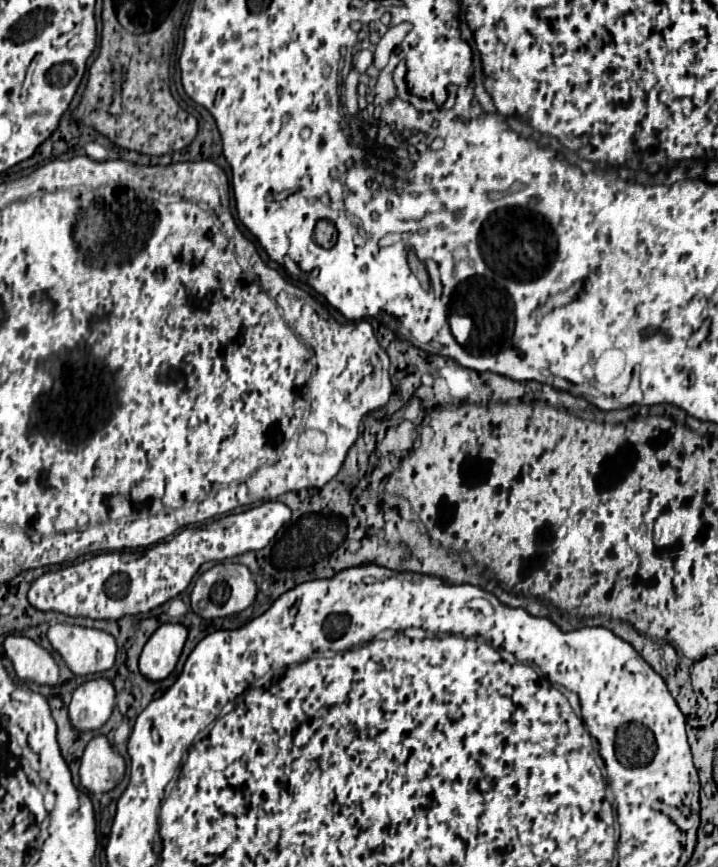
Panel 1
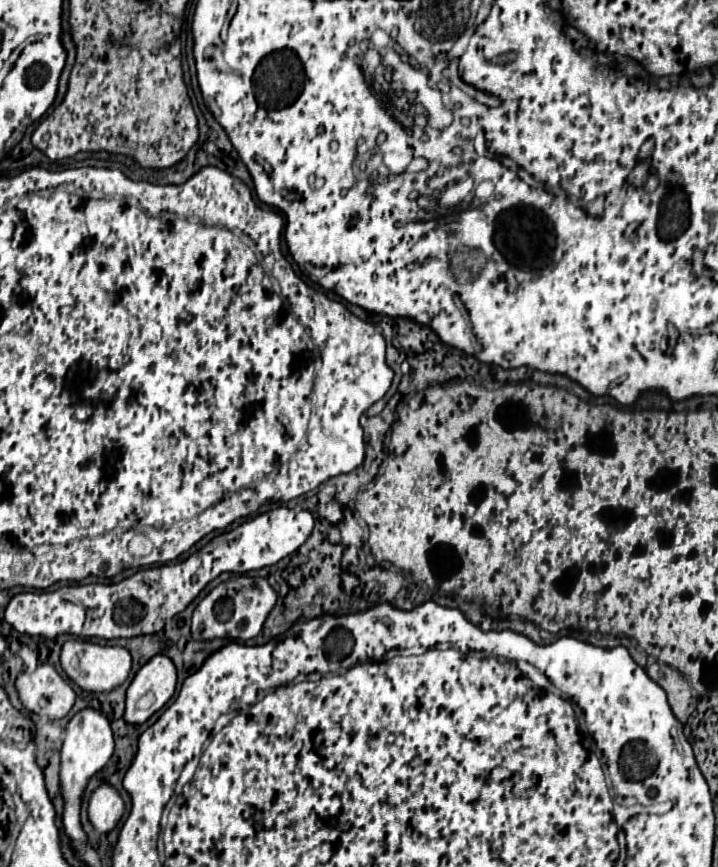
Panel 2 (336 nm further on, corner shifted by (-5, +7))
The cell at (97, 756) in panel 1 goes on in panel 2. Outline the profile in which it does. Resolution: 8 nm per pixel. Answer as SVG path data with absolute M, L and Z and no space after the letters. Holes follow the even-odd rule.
M104 784L94 790L88 802L88 818L96 832L100 834L112 832L118 826L122 814L124 814L124 802L112 786Z

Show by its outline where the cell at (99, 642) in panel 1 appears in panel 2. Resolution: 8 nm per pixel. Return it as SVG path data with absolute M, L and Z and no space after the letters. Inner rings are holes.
M68 640L62 646L60 662L62 662L66 676L86 692L110 692L110 690L118 688L132 670L132 656L126 648L100 646L100 644L82 642L82 640Z

